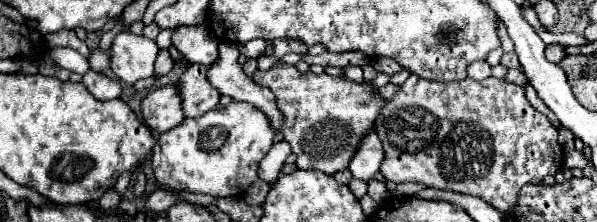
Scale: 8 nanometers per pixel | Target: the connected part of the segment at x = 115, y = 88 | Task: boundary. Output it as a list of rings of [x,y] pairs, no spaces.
[[[90,70],[90,72],[84,74],[82,84],[84,84],[98,100],[120,98],[120,94],[122,94],[120,82],[108,78],[108,76],[104,76],[104,74],[98,74],[98,72],[94,72],[94,70]]]

